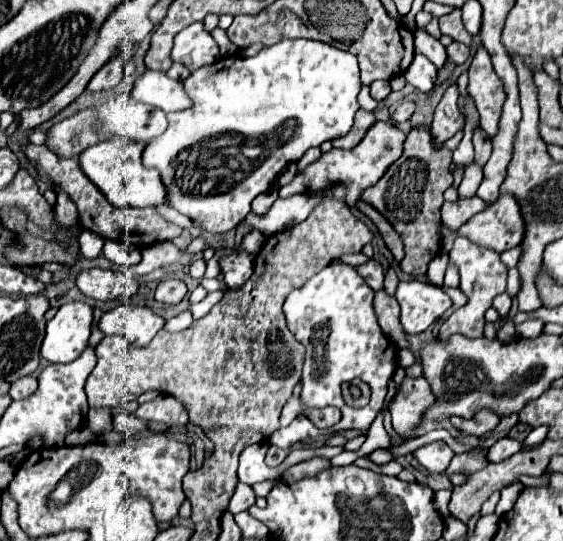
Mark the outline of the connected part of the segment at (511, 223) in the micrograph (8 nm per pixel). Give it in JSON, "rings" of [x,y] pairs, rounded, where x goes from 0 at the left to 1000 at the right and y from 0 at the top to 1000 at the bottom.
{"rings":[[[895,359],[895,362],[885,362],[885,370],[870,384],[849,392],[838,407],[831,407],[813,429],[803,429],[792,418],[782,418],[782,451],[785,451],[789,466],[803,462],[803,447],[810,444],[810,436],[828,436],[838,447],[845,447],[849,455],[860,455],[860,458],[870,458],[881,466],[906,462],[906,458],[920,455],[924,444],[931,440],[931,403],[924,399],[924,381],[917,377],[913,362]]]}

